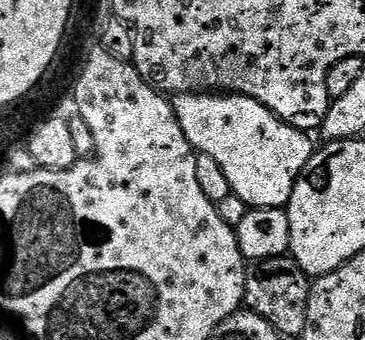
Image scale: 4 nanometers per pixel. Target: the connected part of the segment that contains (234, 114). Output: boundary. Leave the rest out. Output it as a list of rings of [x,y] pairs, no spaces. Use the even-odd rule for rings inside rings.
[[[180,93],[174,98],[177,123],[196,154],[204,153],[221,163],[232,194],[252,209],[287,206],[293,187],[313,152],[304,130],[285,123],[269,107],[252,97],[210,93]]]

